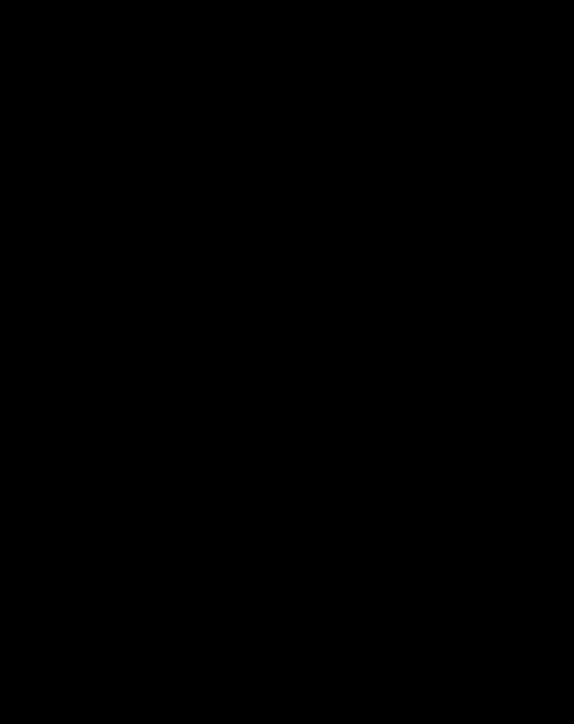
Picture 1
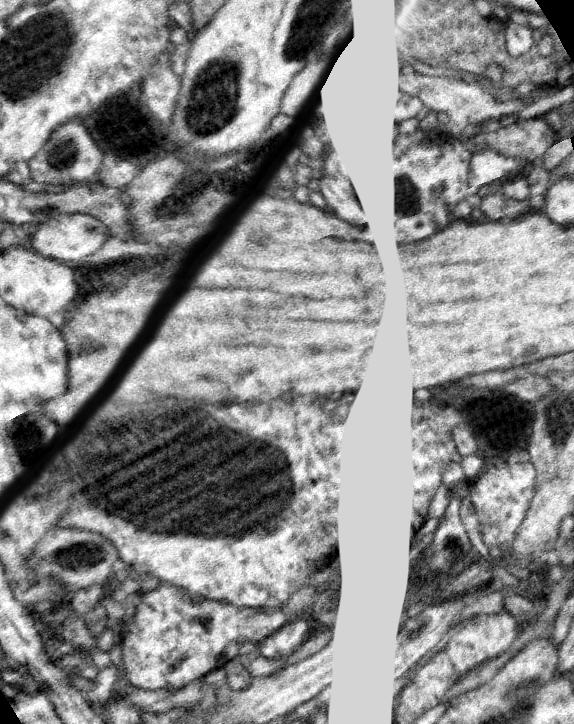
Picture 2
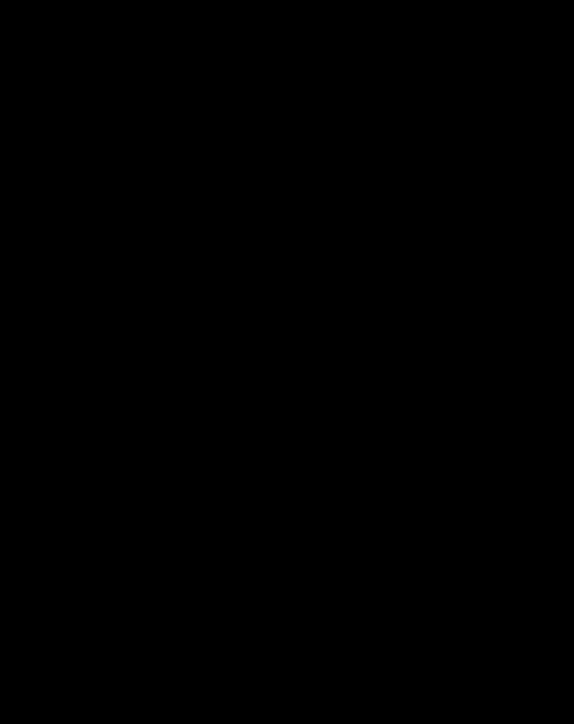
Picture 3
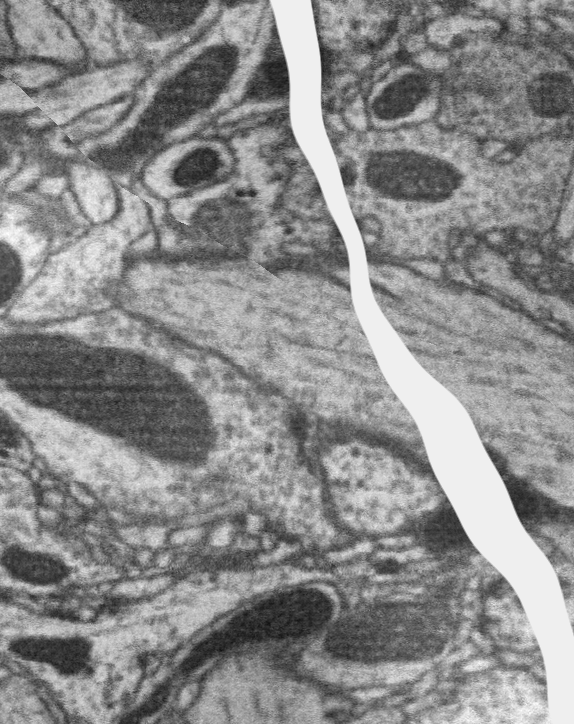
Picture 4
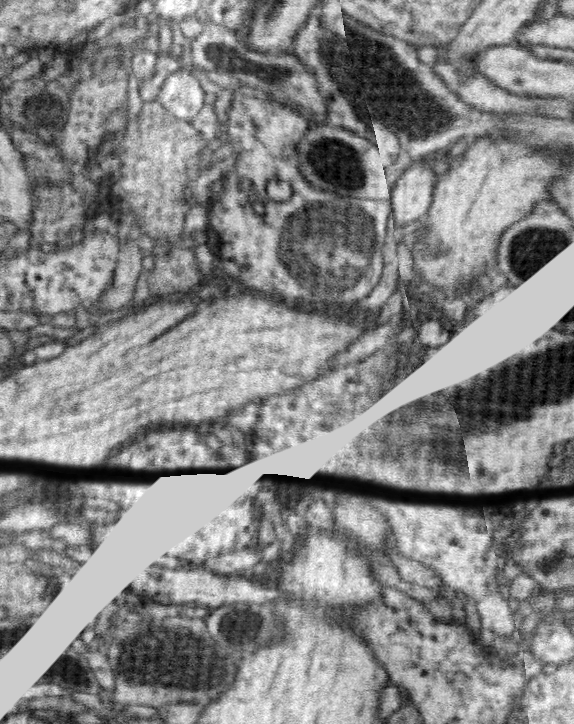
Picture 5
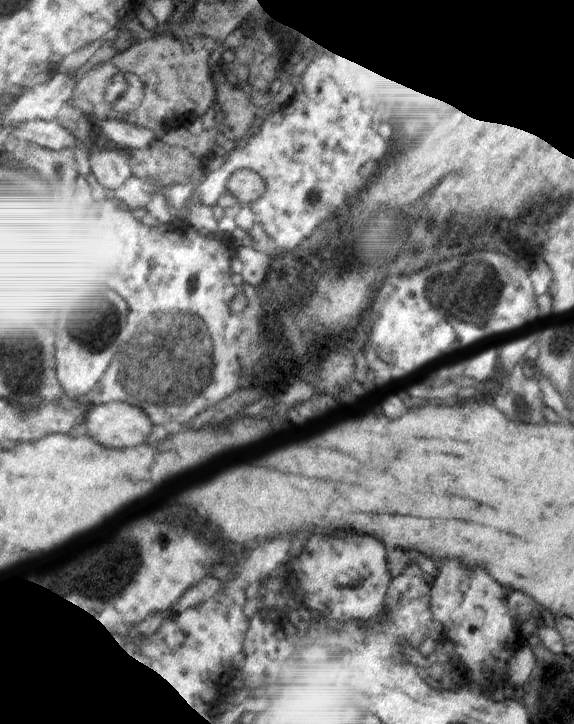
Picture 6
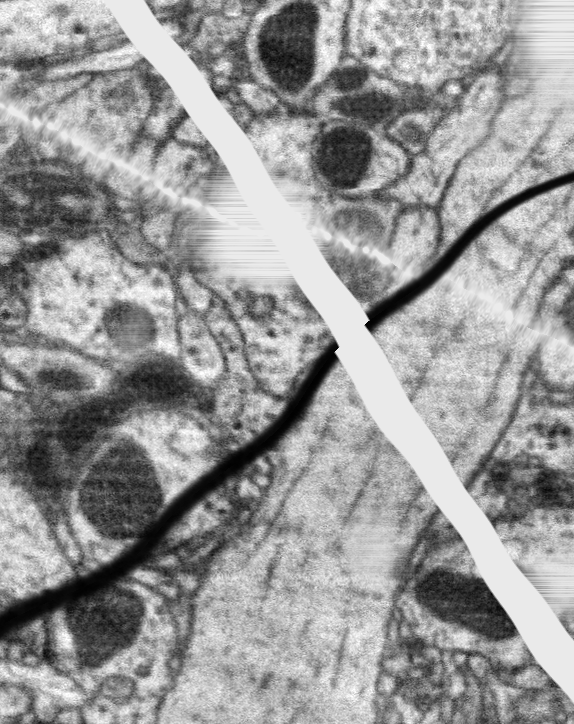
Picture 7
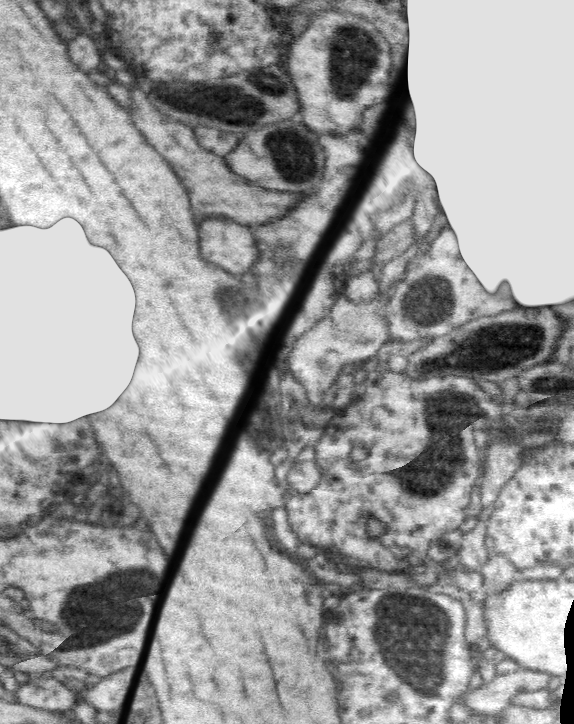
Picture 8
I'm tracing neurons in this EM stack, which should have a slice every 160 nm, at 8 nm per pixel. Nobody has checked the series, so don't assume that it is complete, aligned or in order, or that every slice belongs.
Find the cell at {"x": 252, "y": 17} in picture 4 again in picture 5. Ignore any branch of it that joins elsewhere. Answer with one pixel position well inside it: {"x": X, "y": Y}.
{"x": 376, "y": 70}

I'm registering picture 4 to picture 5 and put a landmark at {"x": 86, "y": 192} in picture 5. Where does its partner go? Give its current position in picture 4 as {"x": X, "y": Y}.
{"x": 509, "y": 177}

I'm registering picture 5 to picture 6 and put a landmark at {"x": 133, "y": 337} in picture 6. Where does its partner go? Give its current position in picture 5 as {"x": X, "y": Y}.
{"x": 322, "y": 215}

